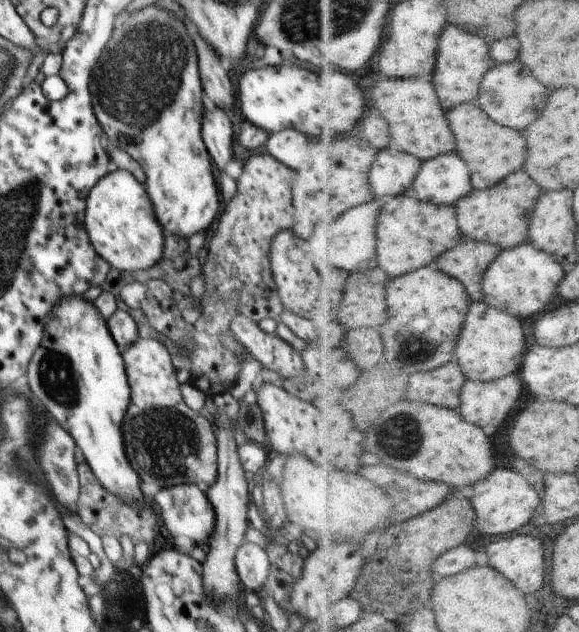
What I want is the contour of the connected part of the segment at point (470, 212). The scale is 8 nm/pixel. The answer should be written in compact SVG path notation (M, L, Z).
M521 169L509 175L493 189L473 189L457 203L460 227L464 236L486 243L499 245L503 250L515 249L531 239L533 217L537 212L537 205L546 192L537 185L526 169Z

